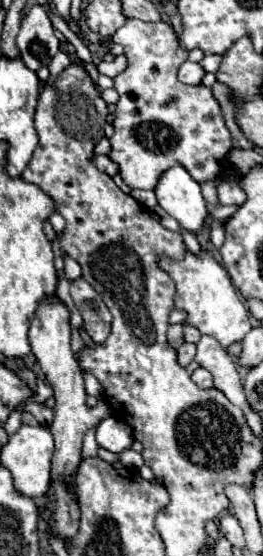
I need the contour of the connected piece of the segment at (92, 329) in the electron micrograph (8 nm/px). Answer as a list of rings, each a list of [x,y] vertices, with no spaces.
[[[77,278],[71,282],[71,298],[83,316],[83,328],[87,334],[95,344],[105,344],[111,332],[113,316],[101,296],[91,288],[89,282],[85,282],[85,278]]]

